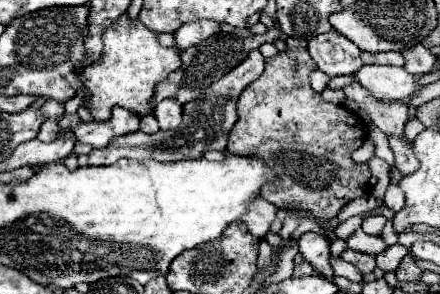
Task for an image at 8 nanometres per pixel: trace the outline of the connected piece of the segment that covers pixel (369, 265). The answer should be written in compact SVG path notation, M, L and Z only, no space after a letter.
M348 248L348 250L342 252L340 258L354 264L362 274L370 274L376 268L376 256L374 254L362 254L362 252L356 252L356 250Z

